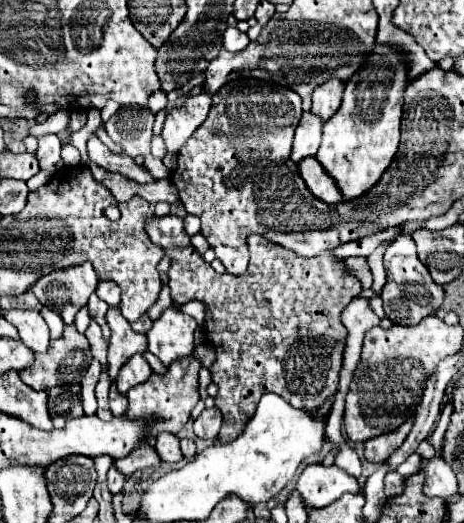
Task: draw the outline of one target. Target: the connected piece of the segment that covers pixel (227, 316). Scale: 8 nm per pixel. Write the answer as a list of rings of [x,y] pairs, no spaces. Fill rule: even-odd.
[[[153,215],[145,221],[145,231],[149,239],[159,245],[163,253],[171,259],[169,287],[173,301],[187,303],[191,299],[201,299],[207,303],[203,329],[207,333],[209,345],[213,345],[217,353],[217,359],[211,365],[211,375],[213,383],[217,383],[219,387],[215,407],[219,407],[223,413],[223,427],[217,435],[219,443],[229,443],[239,437],[245,421],[255,413],[257,401],[263,393],[273,391],[299,409],[319,409],[329,397],[333,397],[333,393],[337,391],[339,369],[343,363],[343,351],[335,351],[335,347],[339,343],[345,343],[343,339],[347,335],[347,329],[341,323],[341,311],[351,303],[351,299],[355,299],[363,291],[359,279],[343,269],[343,259],[337,259],[331,253],[321,253],[317,257],[305,259],[277,243],[269,243],[265,237],[249,235],[249,269],[239,277],[229,273],[219,275],[189,243],[189,235],[183,229],[181,217]],[[309,339],[321,345],[297,345],[297,341]]]

